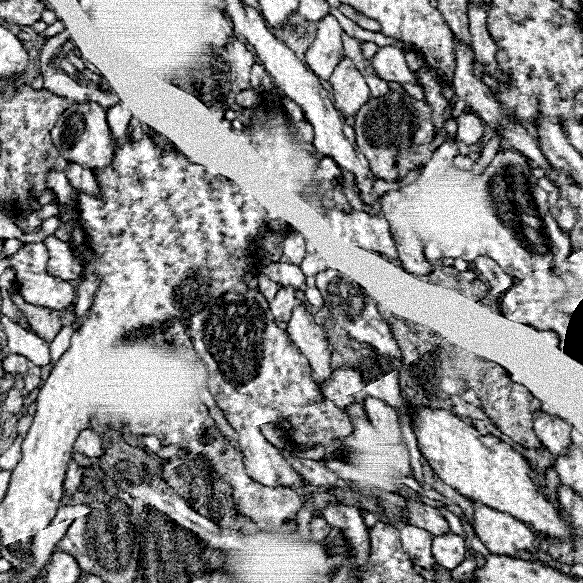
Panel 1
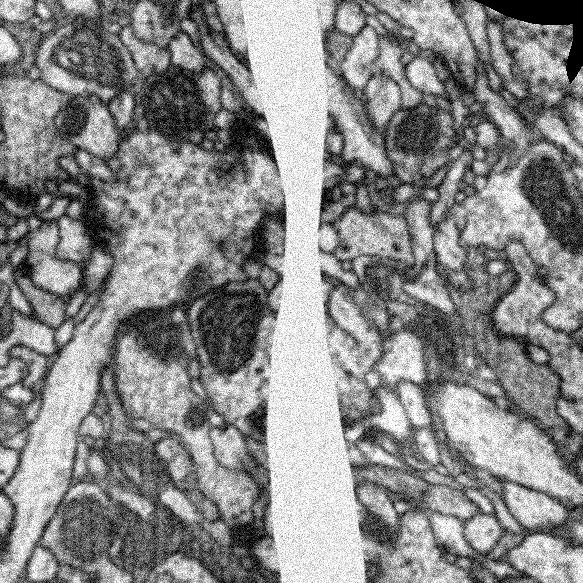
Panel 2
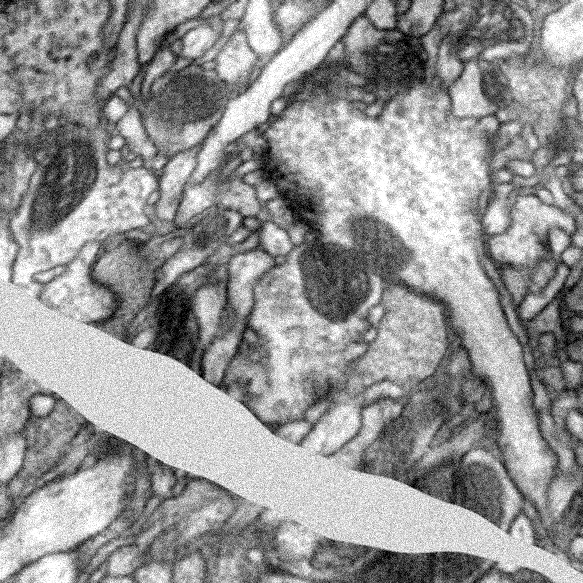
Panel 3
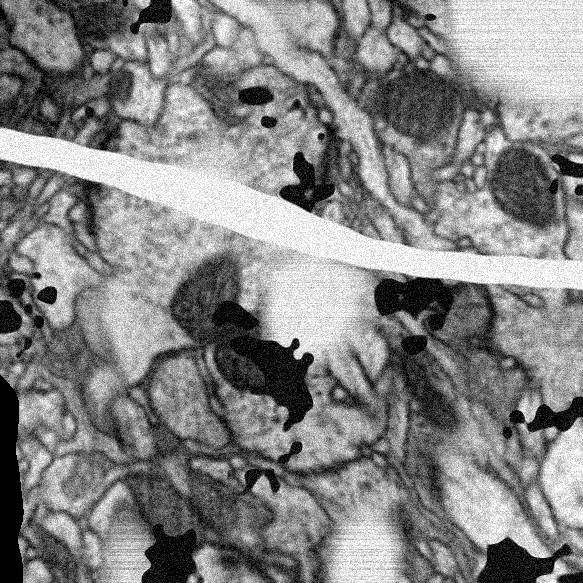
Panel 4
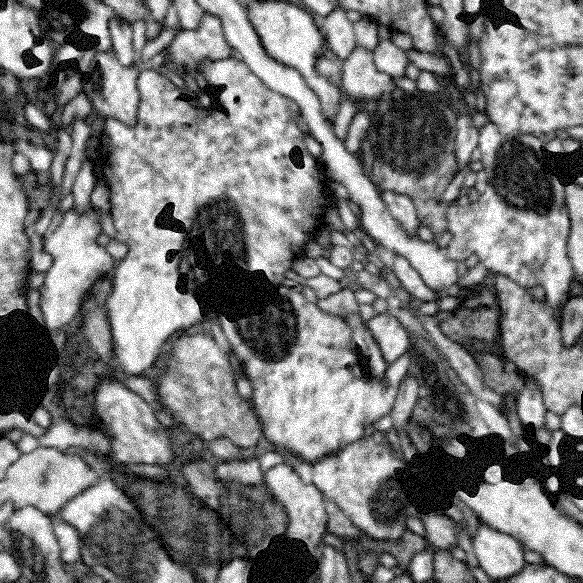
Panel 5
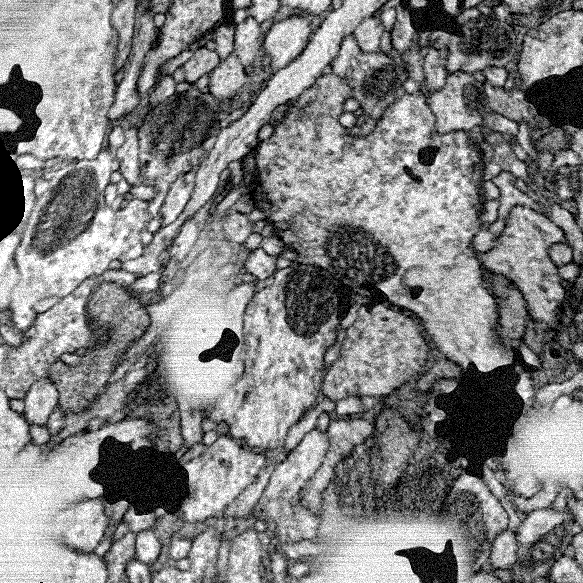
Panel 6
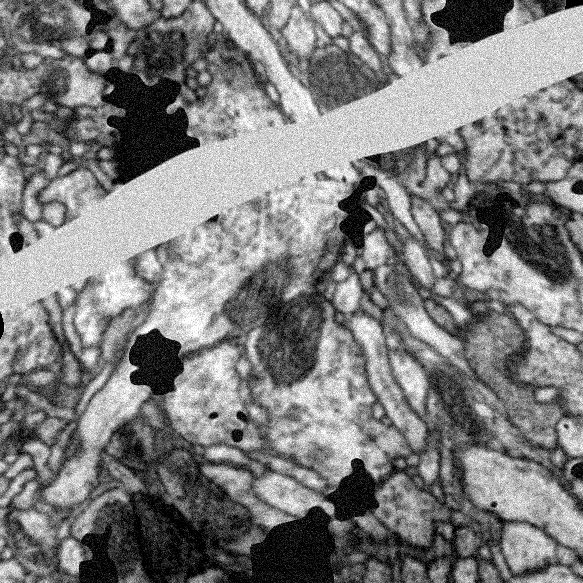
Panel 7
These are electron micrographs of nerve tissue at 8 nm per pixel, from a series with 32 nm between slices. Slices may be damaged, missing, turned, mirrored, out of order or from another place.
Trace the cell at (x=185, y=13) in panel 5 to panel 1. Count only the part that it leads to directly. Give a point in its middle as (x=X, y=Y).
(x=216, y=29)

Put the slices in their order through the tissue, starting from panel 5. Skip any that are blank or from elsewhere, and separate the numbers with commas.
5, 4, 6, 7, 3, 1, 2

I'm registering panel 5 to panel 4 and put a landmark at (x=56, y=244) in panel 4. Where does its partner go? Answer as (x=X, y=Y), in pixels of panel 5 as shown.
(x=80, y=238)

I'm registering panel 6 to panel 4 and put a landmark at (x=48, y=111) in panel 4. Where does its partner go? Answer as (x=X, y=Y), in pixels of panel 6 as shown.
(x=542, y=124)

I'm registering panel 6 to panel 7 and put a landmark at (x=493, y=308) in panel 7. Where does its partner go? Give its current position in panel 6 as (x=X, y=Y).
(x=114, y=277)

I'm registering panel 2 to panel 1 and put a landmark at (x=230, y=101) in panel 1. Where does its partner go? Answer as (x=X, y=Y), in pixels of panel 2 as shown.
(x=205, y=122)

